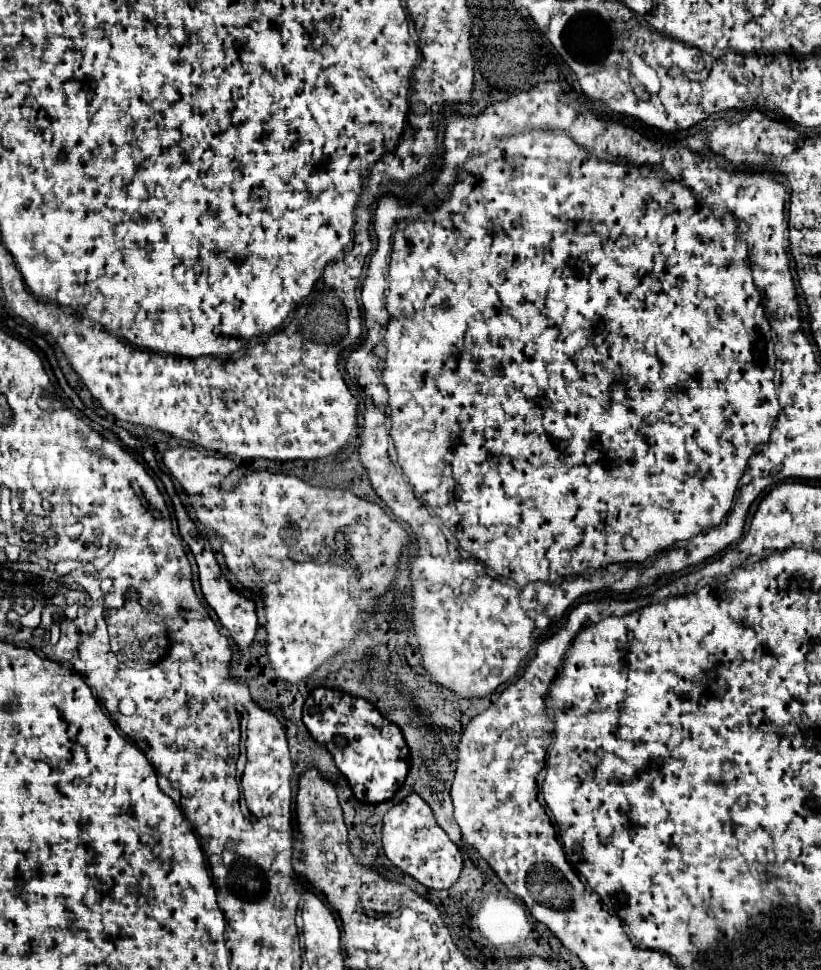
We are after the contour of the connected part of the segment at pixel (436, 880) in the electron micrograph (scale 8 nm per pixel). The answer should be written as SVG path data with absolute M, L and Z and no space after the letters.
M410 793L384 815L382 845L386 857L402 871L422 883L426 889L448 889L456 883L462 871L460 849L436 823L430 805L416 793Z

